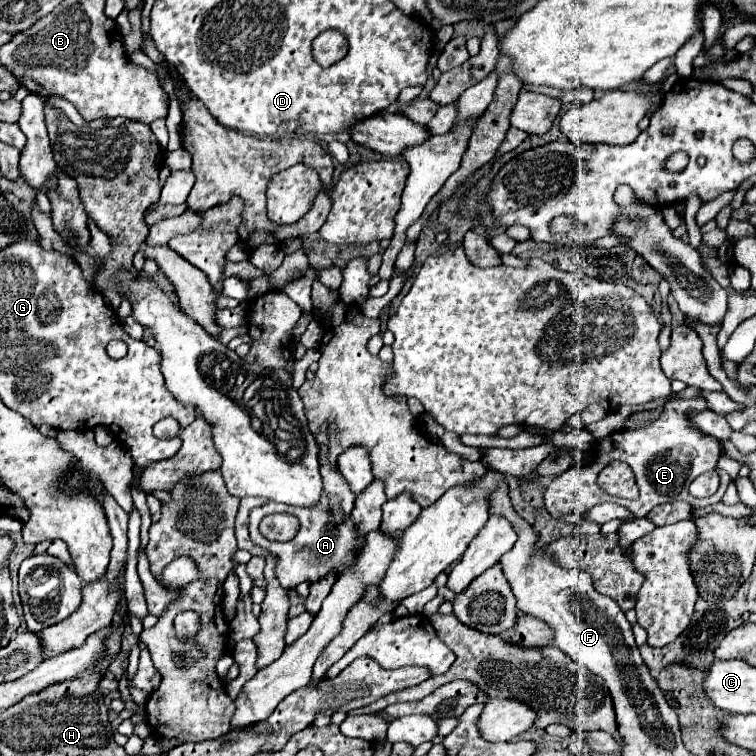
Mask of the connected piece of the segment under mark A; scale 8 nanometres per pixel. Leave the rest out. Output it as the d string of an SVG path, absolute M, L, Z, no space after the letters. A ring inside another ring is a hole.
M324 462L320 466L320 472L322 472L322 478L324 478L324 494L322 494L322 500L316 506L298 508L298 506L268 502L260 508L254 508L252 514L250 514L250 538L258 546L262 546L262 548L266 548L266 550L270 550L272 554L278 556L276 576L286 590L296 588L304 580L310 582L310 584L316 582L316 580L322 580L332 570L336 570L340 574L346 566L352 564L356 552L364 546L364 538L356 540L354 522L350 520L350 510L354 506L354 494L350 492L346 480L338 472L338 468L330 466L328 462ZM270 514L292 514L292 516L296 516L298 522L300 522L296 536L292 540L286 540L286 542L270 542L268 538L264 538L258 524L262 522L262 518L266 518Z

